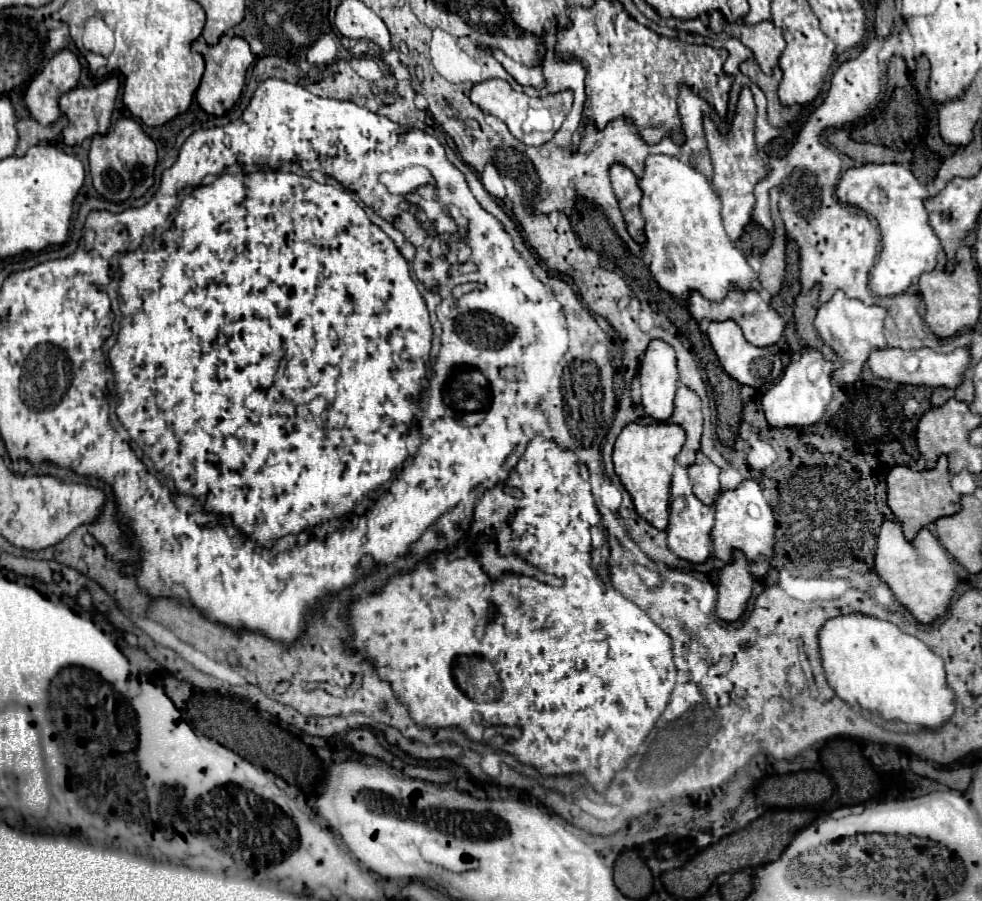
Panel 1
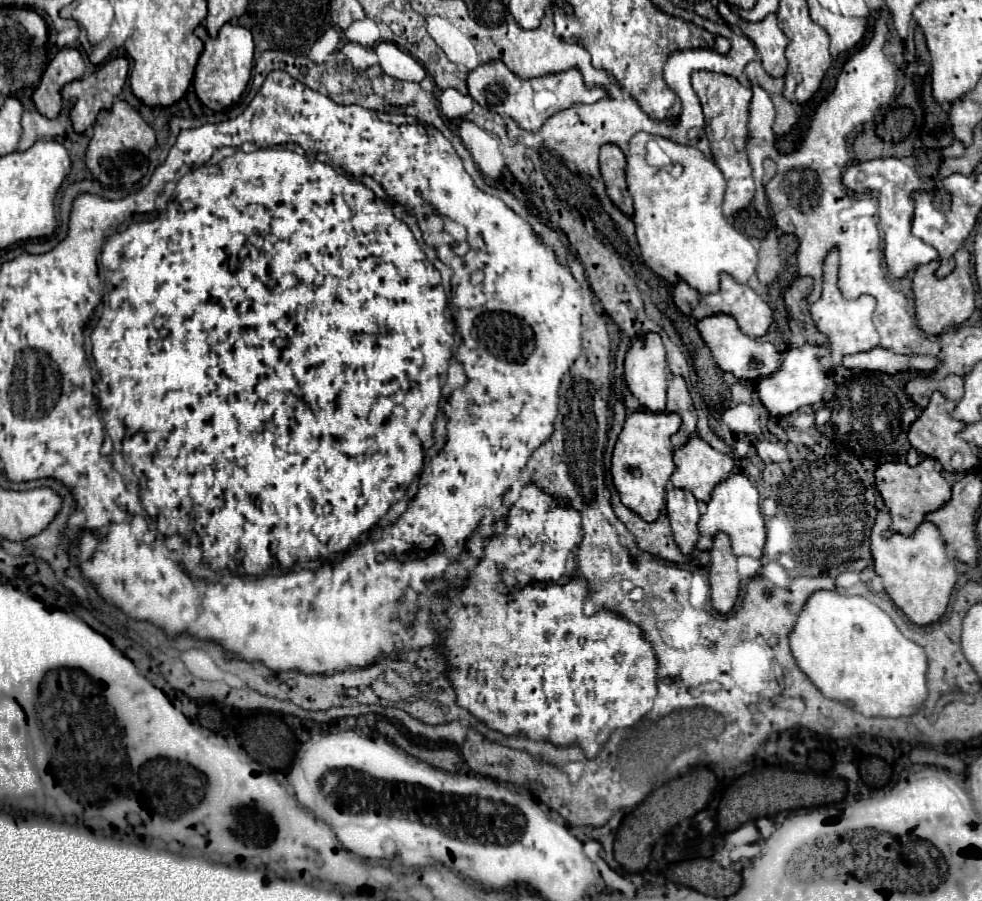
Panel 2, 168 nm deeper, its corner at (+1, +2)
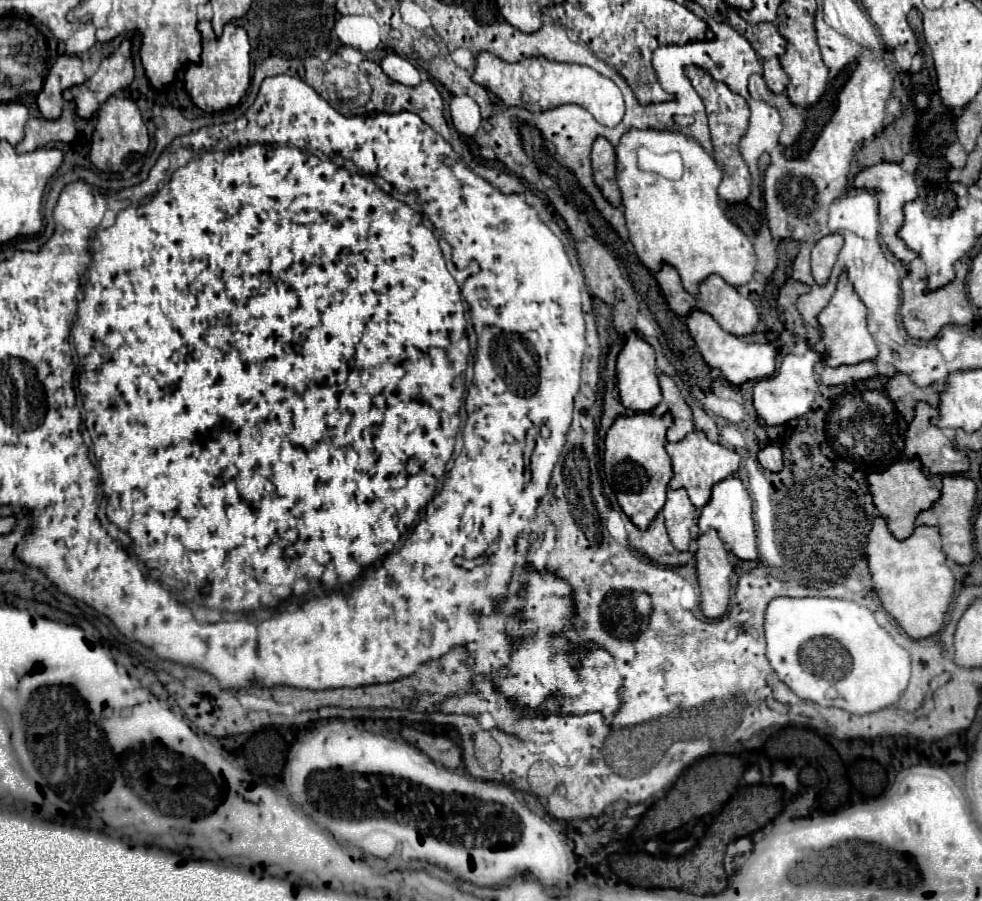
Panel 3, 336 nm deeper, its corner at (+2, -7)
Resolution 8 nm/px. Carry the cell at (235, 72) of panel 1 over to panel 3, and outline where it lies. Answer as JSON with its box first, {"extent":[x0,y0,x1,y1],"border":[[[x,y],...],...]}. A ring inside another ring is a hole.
{"extent":[184,21,250,113],"border":[[[200,21],[202,55],[200,63],[188,63],[184,71],[184,87],[190,99],[206,113],[216,113],[236,105],[250,85],[250,43],[244,27],[228,23],[220,37],[214,35],[210,21]]]}

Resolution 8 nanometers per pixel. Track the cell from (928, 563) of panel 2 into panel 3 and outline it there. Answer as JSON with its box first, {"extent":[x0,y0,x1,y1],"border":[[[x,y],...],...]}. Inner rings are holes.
{"extent":[866,517,956,639],"border":[[[876,517],[868,535],[866,557],[874,589],[884,609],[898,621],[898,625],[912,639],[924,639],[938,633],[944,623],[944,615],[948,611],[956,583],[952,569],[946,565],[946,555],[940,545],[938,529],[918,525],[908,539],[898,541],[888,531],[884,519]]]}

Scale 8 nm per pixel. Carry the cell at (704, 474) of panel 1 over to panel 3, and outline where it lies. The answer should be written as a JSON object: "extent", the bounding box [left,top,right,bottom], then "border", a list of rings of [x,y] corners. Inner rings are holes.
{"extent":[666,431,740,507],"border":[[[692,431],[688,433],[688,437],[684,437],[684,441],[666,443],[666,451],[672,457],[672,465],[674,465],[674,477],[670,479],[670,487],[672,489],[684,487],[690,495],[690,501],[696,507],[704,507],[710,501],[712,485],[734,475],[740,463],[740,455],[736,451],[726,449],[720,443],[712,443],[704,431]]]}

